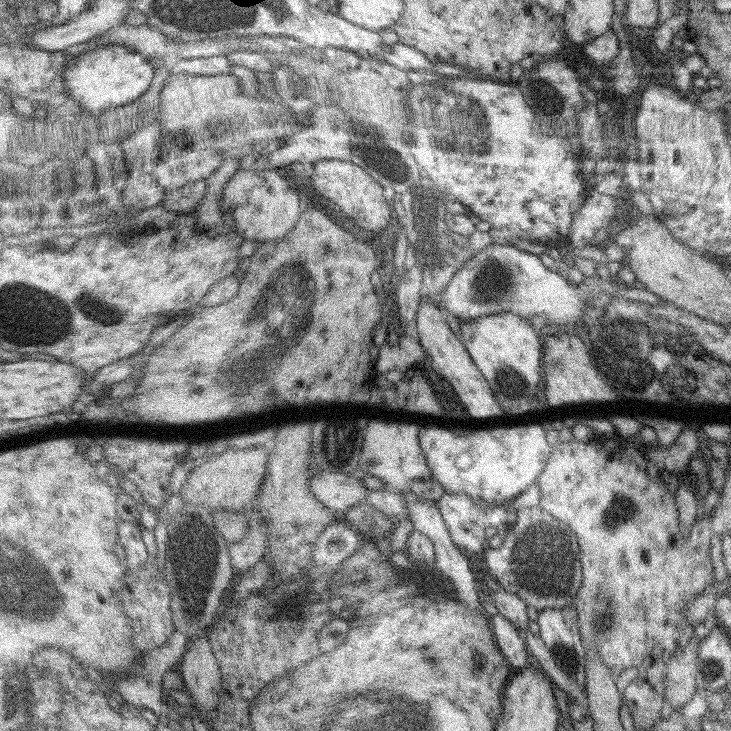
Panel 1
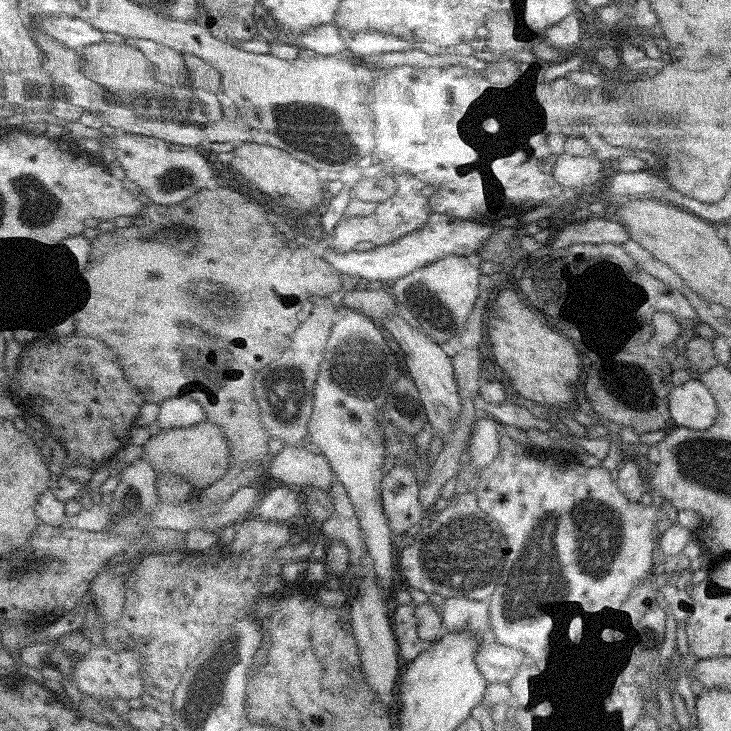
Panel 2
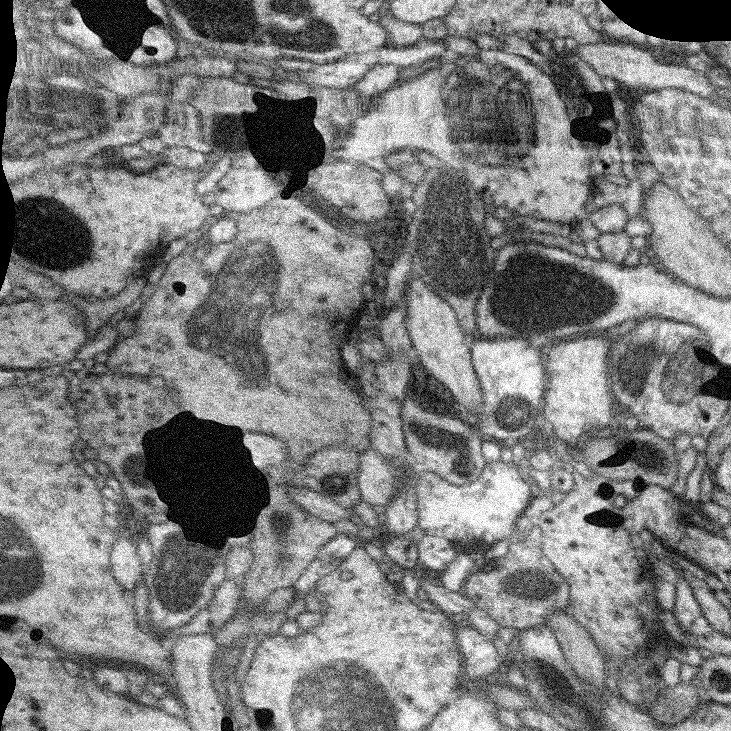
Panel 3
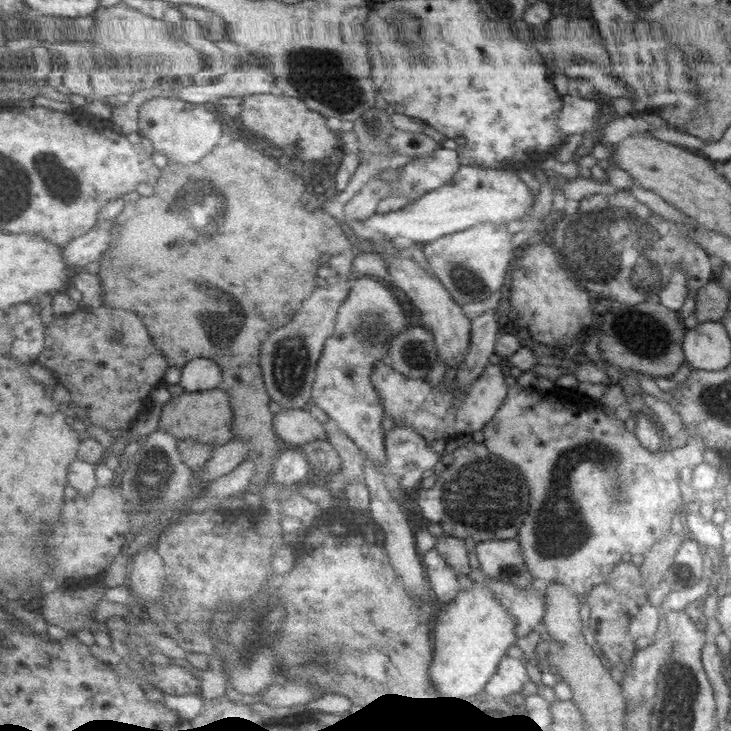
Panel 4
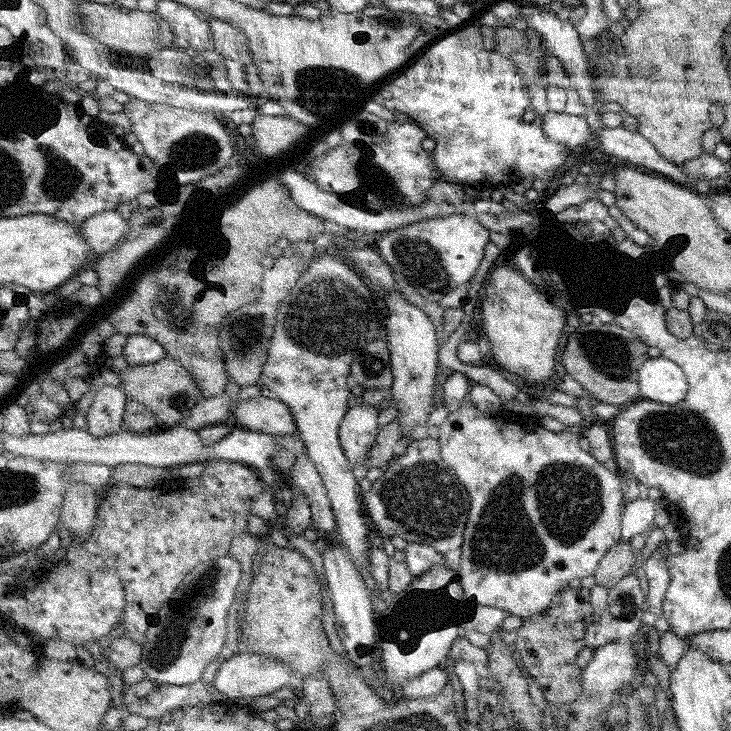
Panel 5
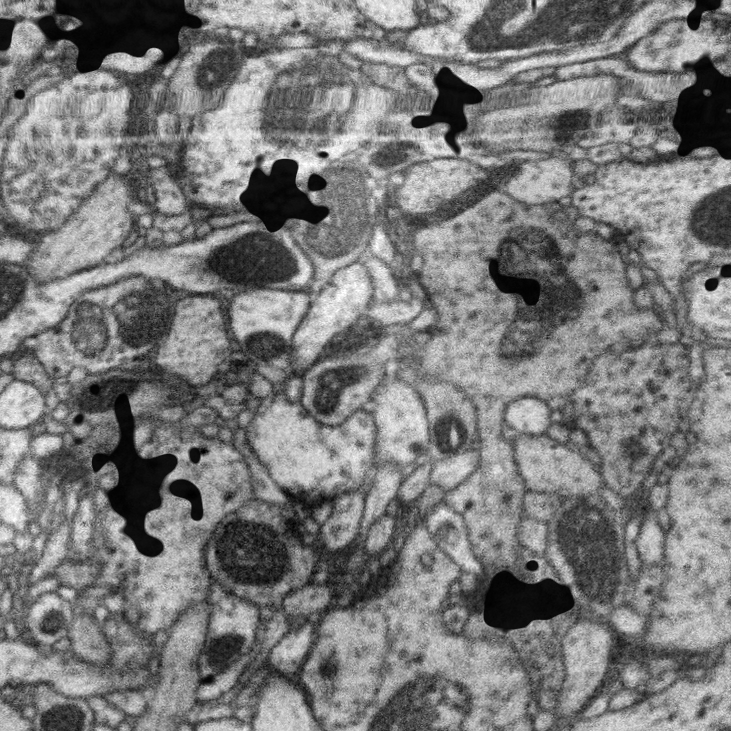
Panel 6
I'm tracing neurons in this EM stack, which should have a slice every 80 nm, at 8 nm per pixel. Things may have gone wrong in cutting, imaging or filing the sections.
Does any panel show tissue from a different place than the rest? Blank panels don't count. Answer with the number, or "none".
none

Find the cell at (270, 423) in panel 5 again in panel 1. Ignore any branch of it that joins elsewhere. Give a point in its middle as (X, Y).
(339, 492)

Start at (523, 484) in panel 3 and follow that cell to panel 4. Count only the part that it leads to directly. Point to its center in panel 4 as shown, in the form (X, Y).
(434, 410)

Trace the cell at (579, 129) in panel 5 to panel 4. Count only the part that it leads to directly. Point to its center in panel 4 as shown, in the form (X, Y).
(578, 116)

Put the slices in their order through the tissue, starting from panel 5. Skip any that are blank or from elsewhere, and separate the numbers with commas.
5, 2, 4, 1, 6, 3

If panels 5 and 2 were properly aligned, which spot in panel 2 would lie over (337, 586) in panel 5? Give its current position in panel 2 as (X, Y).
(364, 644)

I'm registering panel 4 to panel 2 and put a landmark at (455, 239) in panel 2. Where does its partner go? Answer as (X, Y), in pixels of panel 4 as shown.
(489, 198)

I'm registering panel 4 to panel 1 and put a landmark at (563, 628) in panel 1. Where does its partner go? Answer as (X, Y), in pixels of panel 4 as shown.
(510, 554)

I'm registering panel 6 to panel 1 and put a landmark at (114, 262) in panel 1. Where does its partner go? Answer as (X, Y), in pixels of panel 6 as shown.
(662, 176)

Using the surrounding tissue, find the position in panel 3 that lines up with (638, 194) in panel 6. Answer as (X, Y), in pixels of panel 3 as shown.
(150, 211)

